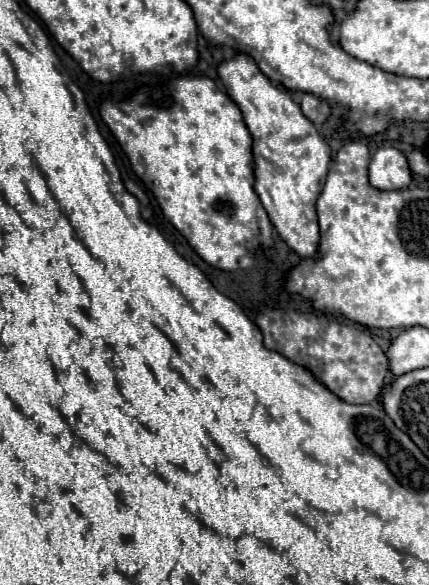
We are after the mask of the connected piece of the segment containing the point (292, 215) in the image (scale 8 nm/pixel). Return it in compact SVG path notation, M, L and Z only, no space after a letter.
M240 53L232 61L218 67L218 75L228 95L240 107L246 127L254 137L256 193L274 223L280 237L298 257L316 257L320 229L316 217L316 199L328 173L330 147L318 135L316 127L302 115L286 89L276 87L254 63L252 57Z

